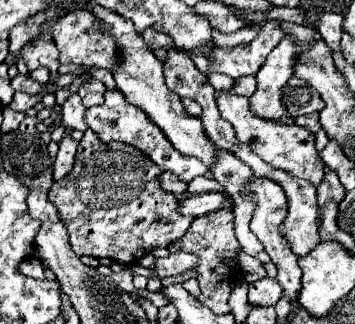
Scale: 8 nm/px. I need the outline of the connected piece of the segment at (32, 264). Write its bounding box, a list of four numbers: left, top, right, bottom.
[20,260,46,280]

